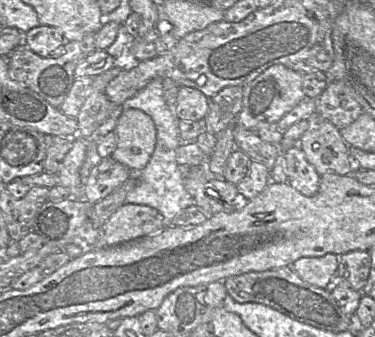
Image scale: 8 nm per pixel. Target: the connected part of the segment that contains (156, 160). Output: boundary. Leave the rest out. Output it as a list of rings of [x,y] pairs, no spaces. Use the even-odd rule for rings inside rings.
[[[162,77],[154,78],[133,97],[120,105],[97,128],[95,137],[99,139],[109,132],[114,132],[118,118],[122,111],[127,109],[139,109],[152,118],[156,128],[155,148],[147,165],[140,172],[134,173],[137,177],[137,184],[126,194],[125,203],[146,205],[155,208],[163,216],[164,224],[169,226],[176,215],[195,203],[184,187],[184,169],[176,160],[176,151],[180,145],[178,128],[180,119],[175,115],[174,110],[171,110],[166,104],[163,79]]]

